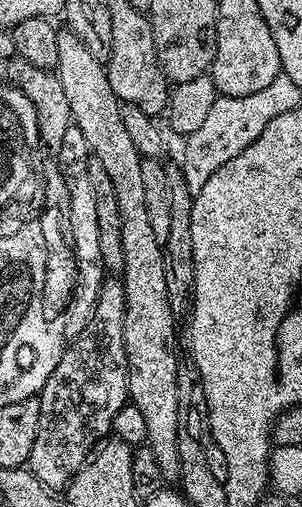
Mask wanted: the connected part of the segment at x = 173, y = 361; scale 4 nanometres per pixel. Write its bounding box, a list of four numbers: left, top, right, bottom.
[54,28,180,484]

